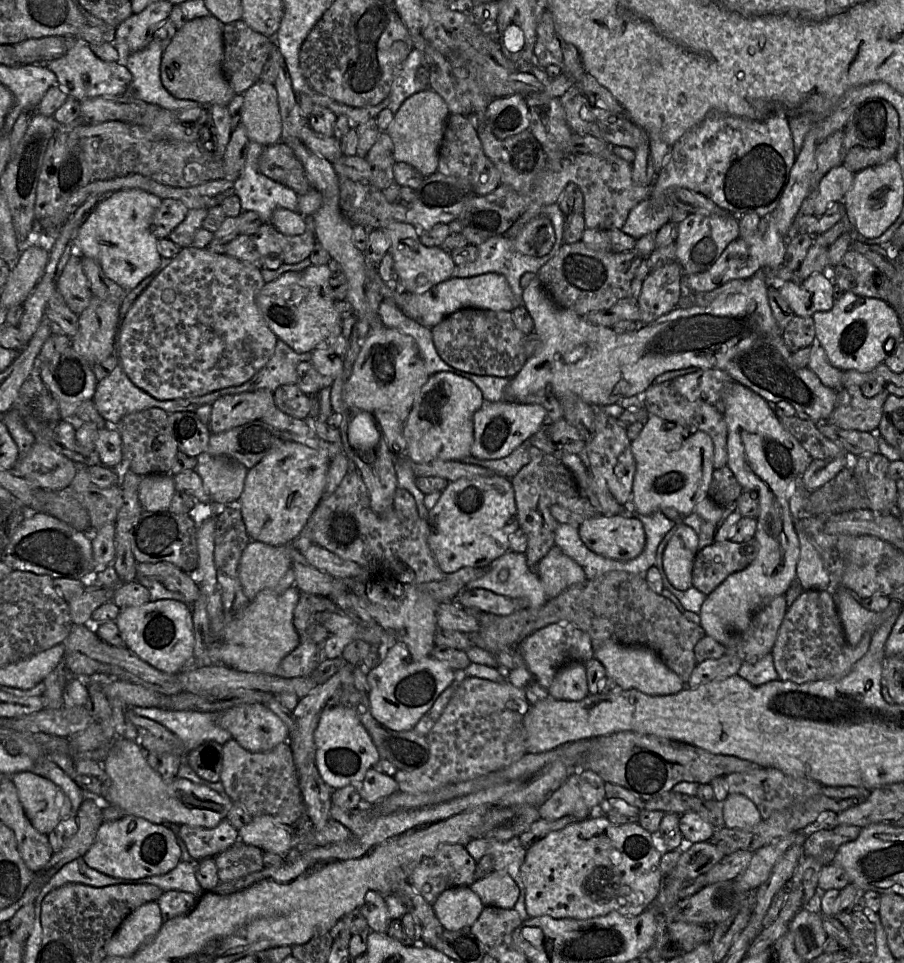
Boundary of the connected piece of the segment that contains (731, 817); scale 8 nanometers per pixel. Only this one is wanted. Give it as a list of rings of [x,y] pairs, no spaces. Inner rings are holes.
[[[729,794],[723,802],[723,816],[726,828],[748,829],[763,820],[756,805],[742,794]]]

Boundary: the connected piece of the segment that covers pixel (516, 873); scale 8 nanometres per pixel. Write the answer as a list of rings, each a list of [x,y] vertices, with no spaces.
[[[489,837],[478,838],[467,843],[465,849],[477,863],[484,855],[491,855],[494,870],[504,871],[512,877],[519,888],[514,910],[523,921],[530,919],[531,916],[525,907],[525,886],[521,877],[521,865],[525,859],[526,848],[522,846],[519,837],[513,837],[508,841],[498,841]]]

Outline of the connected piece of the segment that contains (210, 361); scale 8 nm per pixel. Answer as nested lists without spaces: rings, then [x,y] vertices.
[[[183,248],[129,309],[115,338],[115,357],[131,382],[158,400],[197,397],[239,386],[267,364],[278,340],[256,303],[264,284],[260,269],[236,258],[206,248]]]

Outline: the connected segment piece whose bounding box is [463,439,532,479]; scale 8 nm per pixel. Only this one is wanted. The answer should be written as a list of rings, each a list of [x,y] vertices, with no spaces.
[[[527,439],[509,455],[499,459],[482,460],[469,456],[463,460],[470,464],[487,468],[495,474],[511,479],[529,463],[531,445],[530,439]]]

